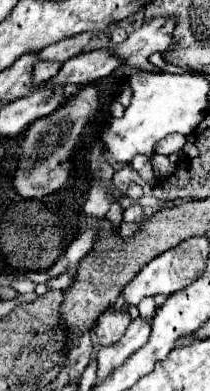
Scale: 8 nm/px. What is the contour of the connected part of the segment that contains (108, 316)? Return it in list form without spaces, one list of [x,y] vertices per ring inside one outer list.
[[[105,312],[97,326],[95,326],[95,334],[101,342],[101,346],[113,346],[117,344],[117,340],[121,340],[121,336],[125,334],[125,328],[129,328],[131,318],[127,312]]]

